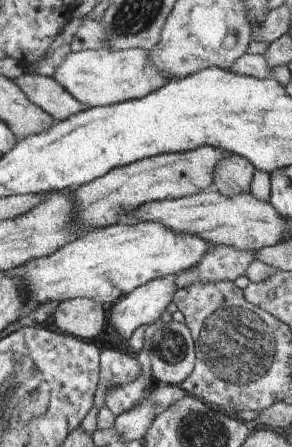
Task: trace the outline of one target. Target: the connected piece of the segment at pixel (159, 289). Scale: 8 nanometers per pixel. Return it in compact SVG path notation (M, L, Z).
M177 276L148 281L110 306L109 325L119 337L128 340L141 325L152 324L161 318L169 303L175 301Z

